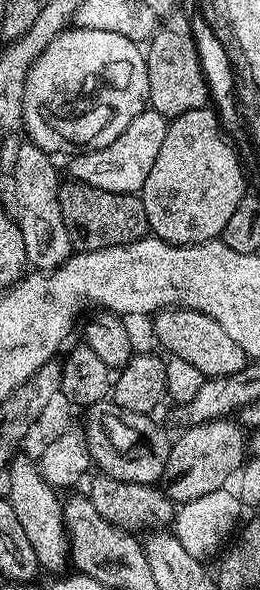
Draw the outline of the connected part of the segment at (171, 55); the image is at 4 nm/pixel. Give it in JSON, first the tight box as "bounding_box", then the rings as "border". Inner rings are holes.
{"bounding_box":[145,31,209,118],"border":[[[156,31],[145,49],[147,49],[145,63],[149,70],[147,99],[150,111],[174,118],[181,114],[189,114],[189,110],[208,107],[209,95],[206,76],[202,72],[201,58],[198,57],[197,46],[190,31]]]}

